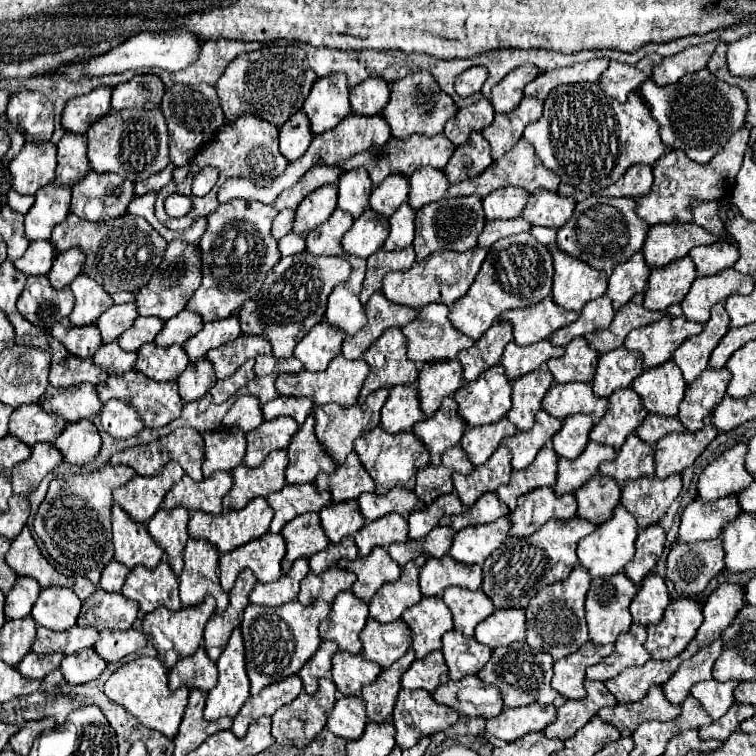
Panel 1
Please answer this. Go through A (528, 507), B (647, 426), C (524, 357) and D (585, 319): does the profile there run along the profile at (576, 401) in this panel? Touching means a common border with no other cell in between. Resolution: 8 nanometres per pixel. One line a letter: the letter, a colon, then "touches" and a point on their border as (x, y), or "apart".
A: apart
B: apart
C: apart
D: apart

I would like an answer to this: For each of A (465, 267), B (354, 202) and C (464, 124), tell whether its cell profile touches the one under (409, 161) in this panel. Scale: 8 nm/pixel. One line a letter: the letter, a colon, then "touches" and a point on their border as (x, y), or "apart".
A: apart
B: touches (365, 170)
C: touches (449, 140)

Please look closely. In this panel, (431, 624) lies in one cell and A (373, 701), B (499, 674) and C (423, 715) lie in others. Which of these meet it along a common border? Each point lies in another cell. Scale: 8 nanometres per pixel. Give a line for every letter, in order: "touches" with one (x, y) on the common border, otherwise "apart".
A: touches (414, 651)
B: apart
C: apart

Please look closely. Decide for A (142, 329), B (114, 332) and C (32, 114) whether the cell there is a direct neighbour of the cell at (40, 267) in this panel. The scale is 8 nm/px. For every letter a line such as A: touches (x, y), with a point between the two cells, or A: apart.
A: apart
B: apart
C: apart

